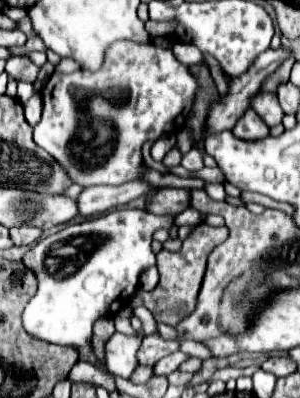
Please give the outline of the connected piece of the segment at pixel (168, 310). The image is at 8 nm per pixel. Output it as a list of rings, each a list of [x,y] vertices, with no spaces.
[[[203,223],[183,241],[183,247],[177,253],[161,249],[157,253],[157,269],[159,269],[159,277],[161,277],[157,287],[149,293],[135,293],[135,297],[131,297],[131,305],[133,307],[145,305],[159,323],[177,327],[179,321],[183,317],[187,317],[189,313],[193,313],[193,309],[197,305],[197,295],[201,289],[201,281],[203,281],[205,263],[207,263],[209,253],[217,245],[221,245],[227,237],[229,237],[229,231],[225,225],[223,227],[209,227]]]

